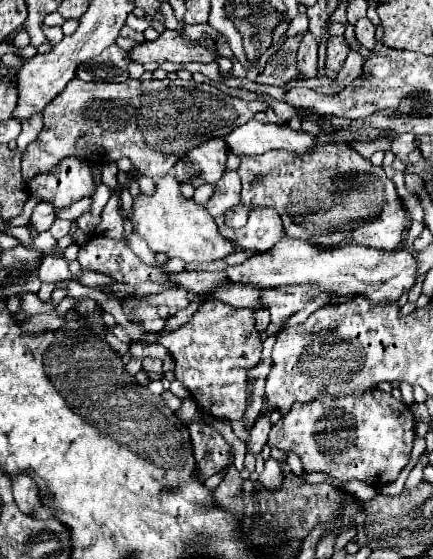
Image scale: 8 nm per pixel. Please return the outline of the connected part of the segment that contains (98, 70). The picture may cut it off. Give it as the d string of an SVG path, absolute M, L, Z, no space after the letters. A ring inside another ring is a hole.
M120 46L106 48L100 56L84 62L76 70L76 78L86 82L126 82L128 76L130 54Z

